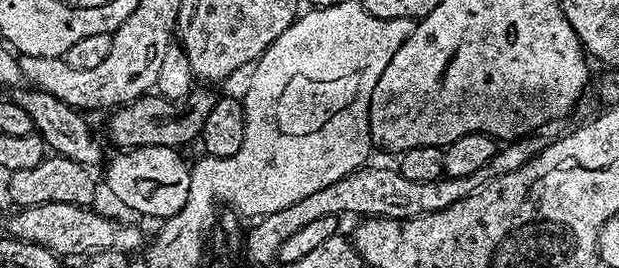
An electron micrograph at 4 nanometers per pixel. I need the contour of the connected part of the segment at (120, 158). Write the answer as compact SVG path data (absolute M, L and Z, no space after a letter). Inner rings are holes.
M145 146L120 151L106 165L107 188L127 208L140 212L143 216L166 218L177 214L189 198L191 169L188 161L179 157L180 153L165 146Z

